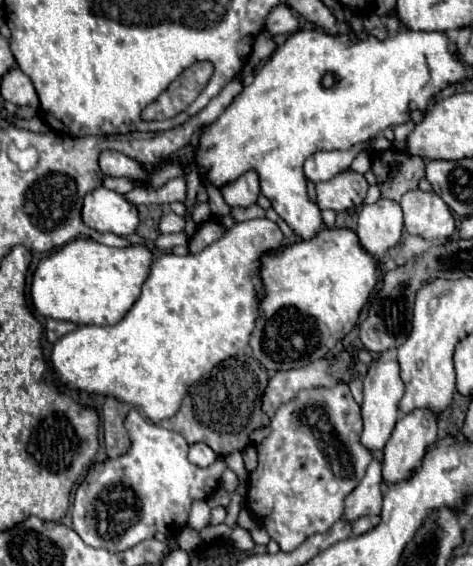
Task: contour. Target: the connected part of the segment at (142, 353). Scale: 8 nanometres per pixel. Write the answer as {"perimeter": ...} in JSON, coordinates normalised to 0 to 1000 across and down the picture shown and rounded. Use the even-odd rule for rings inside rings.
{"perimeter":[[[564,385],[522,389],[497,396],[476,417],[421,449],[336,452],[302,498],[298,523],[243,576],[167,576],[163,583],[125,597],[108,622],[112,657],[125,675],[154,689],[184,696],[239,700],[252,710],[298,721],[311,739],[340,746],[374,731],[395,689],[421,675],[450,647],[501,629],[526,604],[539,580],[543,534],[556,519],[548,495],[548,459],[560,445],[586,442],[598,428],[590,399]]]}

